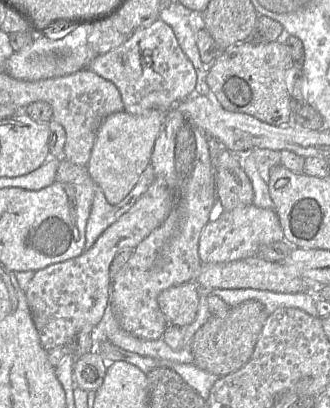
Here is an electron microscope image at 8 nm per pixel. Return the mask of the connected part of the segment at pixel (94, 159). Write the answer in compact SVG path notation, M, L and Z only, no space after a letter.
M123 110L109 115L99 127L87 169L94 183L104 191L109 203L122 201L150 164L153 146L167 113L168 111L151 110L133 115Z

